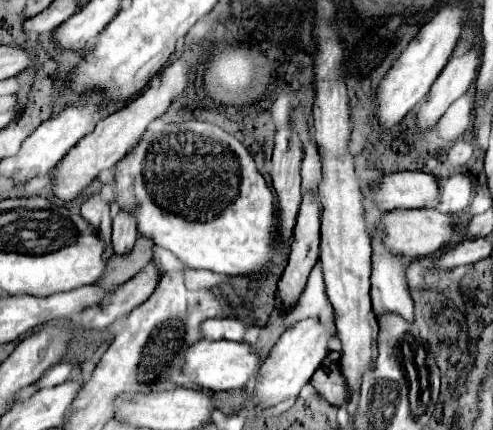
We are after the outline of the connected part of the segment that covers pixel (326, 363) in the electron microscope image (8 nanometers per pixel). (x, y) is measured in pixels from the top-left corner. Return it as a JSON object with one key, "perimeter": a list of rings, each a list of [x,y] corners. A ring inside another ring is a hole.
{"perimeter":[[[330,351],[328,357],[322,361],[320,369],[312,375],[312,387],[332,405],[342,405],[348,397],[344,377],[340,375],[340,355]]]}

